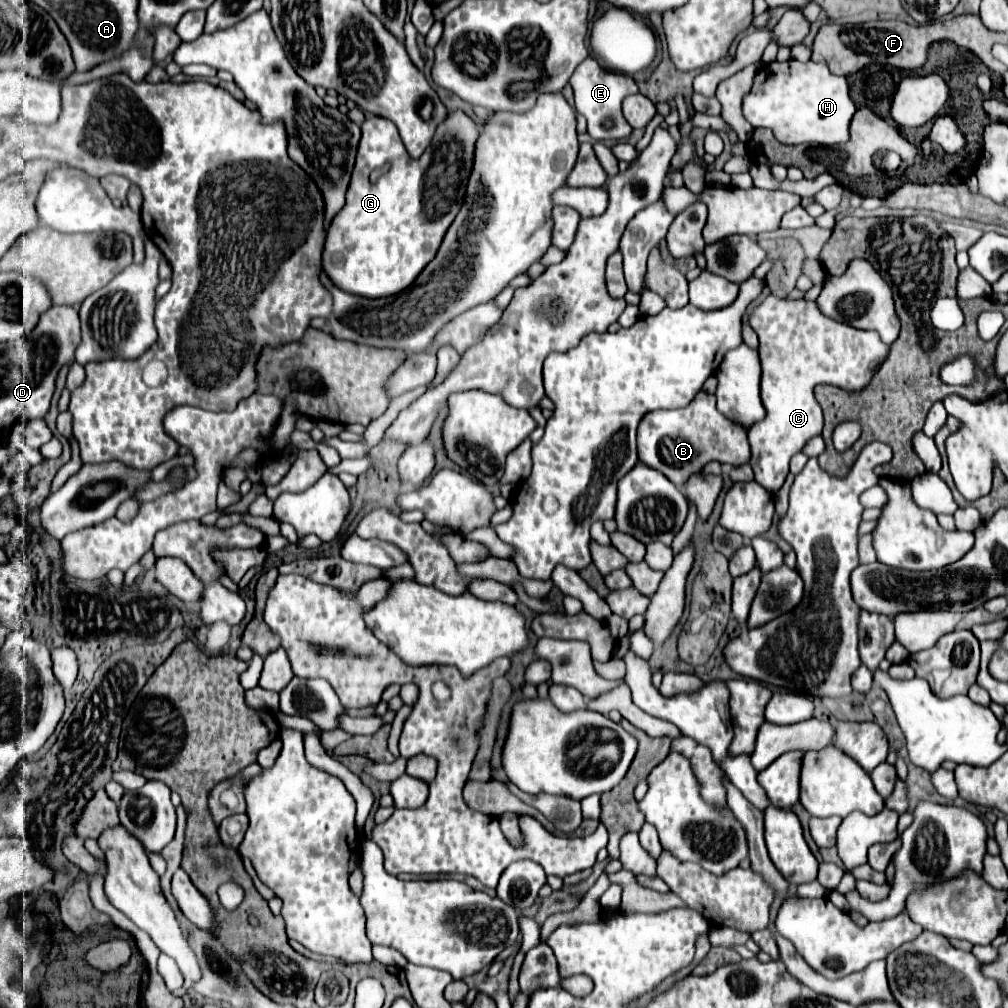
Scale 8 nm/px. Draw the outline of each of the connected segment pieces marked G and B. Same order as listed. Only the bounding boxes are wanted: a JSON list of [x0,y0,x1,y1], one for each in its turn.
[[322,111,480,297],[638,391,750,487]]

